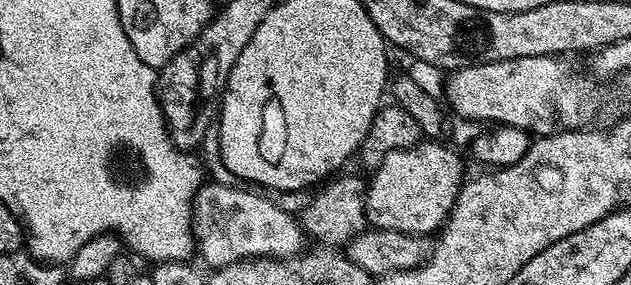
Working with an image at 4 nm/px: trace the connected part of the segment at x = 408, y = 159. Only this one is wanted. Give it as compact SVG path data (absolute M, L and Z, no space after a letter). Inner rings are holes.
M421 141L415 147L386 153L384 160L371 172L372 183L370 179L366 187L366 219L373 228L428 237L444 226L458 193L465 186L464 163L454 148L436 142L440 141ZM411 163L416 166L416 171L392 171L392 167L408 167Z

